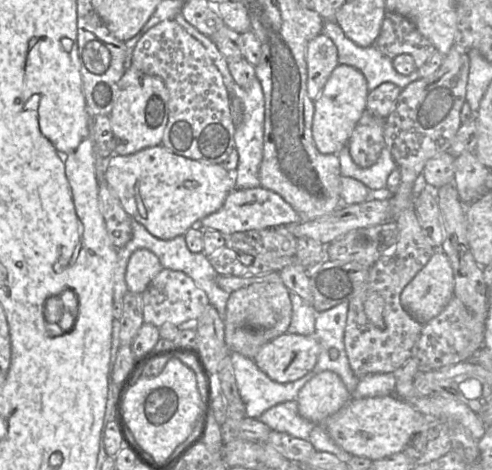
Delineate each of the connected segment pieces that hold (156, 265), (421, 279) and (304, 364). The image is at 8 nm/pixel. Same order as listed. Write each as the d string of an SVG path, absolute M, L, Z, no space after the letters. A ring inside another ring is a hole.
M149 250L134 251L128 260L125 272L128 292L141 294L162 269L165 268L162 267L157 256Z
M435 250L428 263L400 295L403 308L420 324L439 315L453 296L454 277L449 259Z
M285 333L267 342L253 361L270 379L278 383L294 382L312 372L320 353L320 345L312 335Z

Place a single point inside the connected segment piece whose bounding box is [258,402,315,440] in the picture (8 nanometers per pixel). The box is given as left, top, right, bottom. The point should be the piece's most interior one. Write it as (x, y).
(284, 417)

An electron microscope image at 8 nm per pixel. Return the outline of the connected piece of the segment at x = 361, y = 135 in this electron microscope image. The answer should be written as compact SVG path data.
M367 110L356 124L346 147L353 162L360 168L372 166L386 146L384 126L385 120L371 115Z

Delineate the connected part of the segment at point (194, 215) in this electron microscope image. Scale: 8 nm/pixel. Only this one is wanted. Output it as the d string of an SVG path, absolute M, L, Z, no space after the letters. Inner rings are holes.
M155 145L136 153L112 156L104 181L119 198L133 221L162 240L184 235L206 216L222 206L234 188L233 174L220 164L202 163Z

